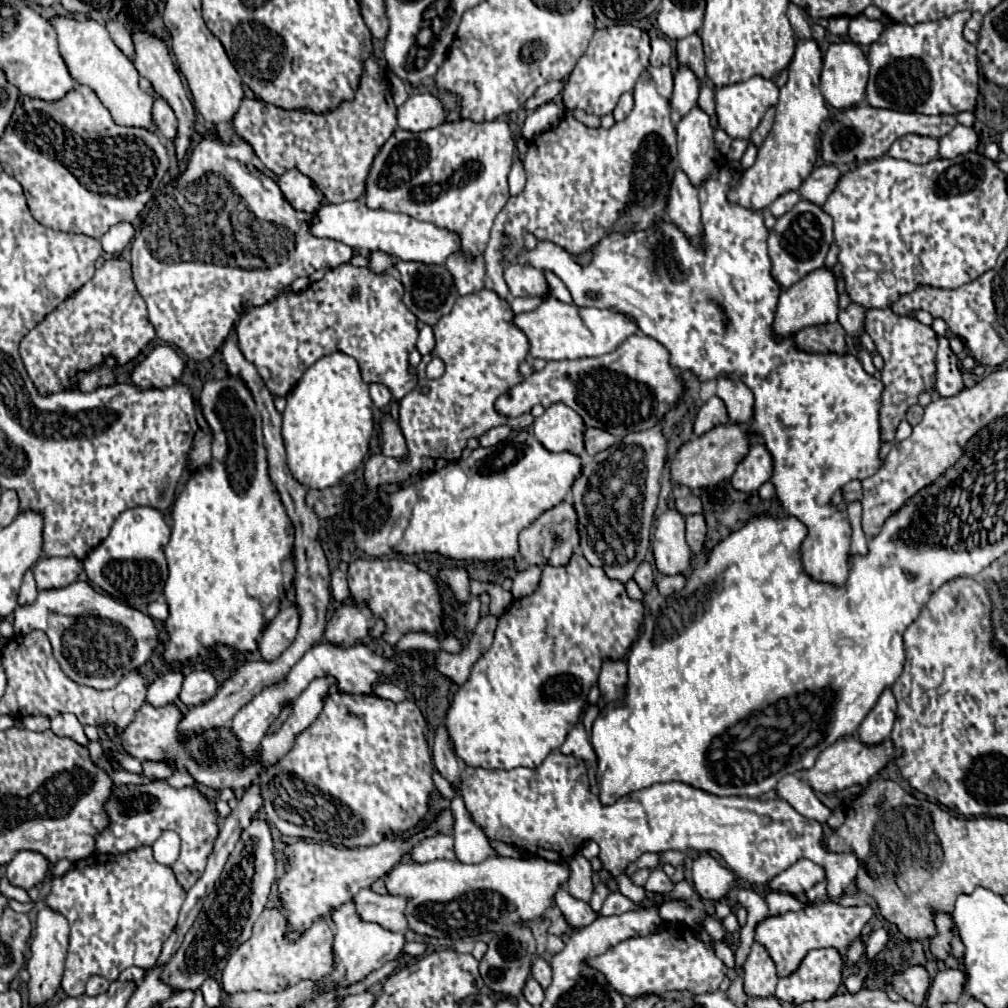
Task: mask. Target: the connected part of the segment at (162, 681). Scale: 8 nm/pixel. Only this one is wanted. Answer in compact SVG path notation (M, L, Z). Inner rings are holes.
M167 672L161 678L157 678L149 690L147 690L147 702L151 706L165 706L177 700L179 690L181 690L181 682L183 682L183 674L181 672Z

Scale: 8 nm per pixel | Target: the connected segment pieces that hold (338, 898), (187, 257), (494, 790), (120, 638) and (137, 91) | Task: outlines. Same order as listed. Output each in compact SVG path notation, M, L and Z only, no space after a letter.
M443 812L431 828L423 830L421 834L399 842L399 840L383 840L375 846L367 848L335 848L331 844L315 844L299 840L295 844L287 844L283 854L283 872L277 878L277 894L281 902L281 912L285 916L285 938L295 942L313 922L329 918L331 910L353 898L361 888L369 888L377 878L383 878L399 860L401 854L409 852L413 844L417 844L421 838L443 832L451 834L453 830L453 816L451 812Z
M231 130L219 132L219 138L203 138L191 150L187 170L155 198L143 230L131 246L133 280L147 304L157 338L175 344L191 360L205 360L215 354L233 330L243 304L261 306L299 276L311 276L321 268L337 268L353 254L353 248L341 242L311 236L307 230L309 214L293 210L277 182L251 164L251 156L251 146Z
M551 752L551 754L543 760L543 764L541 764L539 768L533 768L533 770L529 770L529 768L513 768L513 770L509 772L509 770L463 768L463 802L465 802L465 808L469 808L469 814L473 816L475 824L483 826L483 830L487 832L489 838L501 840L501 842L507 842L507 844L513 844L513 846L517 846L517 848L521 848L521 850L527 850L531 856L545 858L545 860L549 860L549 862L561 862L561 864L563 864L569 856L573 856L573 854L581 848L581 844L583 844L585 840L595 840L595 842L599 844L599 848L601 848L599 860L601 860L603 866L607 866L607 880L601 880L601 882L609 888L609 892L617 892L617 890L619 890L615 878L621 876L621 874L625 874L627 866L629 866L631 862L635 862L643 852L689 850L689 848L691 848L691 850L697 850L697 852L711 852L711 850L715 850L717 854L723 856L723 860L727 862L727 866L731 866L743 880L747 880L747 882L751 882L751 884L767 884L773 876L777 876L781 870L789 868L789 866L791 866L793 862L797 862L799 858L809 858L809 860L812 860L825 870L825 874L827 874L827 894L829 894L829 898L839 898L839 896L843 896L843 892L845 892L845 890L851 886L851 882L855 880L855 874L857 874L857 868L859 868L859 860L855 858L855 854L835 854L835 852L829 852L829 850L825 848L821 822L801 816L793 806L787 806L787 802L781 800L781 798L775 798L775 800L741 798L741 796L719 798L719 796L707 794L707 792L703 792L703 790L697 790L697 788L693 788L693 786L687 786L687 784L683 784L683 782L667 782L667 784L653 784L653 786L649 786L649 788L645 788L645 790L639 790L639 792L631 792L631 794L619 798L619 800L617 800L615 804L611 804L611 806L601 806L601 804L599 804L599 798L597 798L595 794L591 794L591 790L589 790L589 780L587 780L585 762L579 760L579 758L573 758L573 756L565 756L565 754L561 754L561 752Z
M73 582L65 588L41 590L33 604L17 606L13 616L15 632L29 634L33 630L43 630L63 672L77 684L97 690L117 686L125 674L145 664L159 640L151 616L111 598L109 594L93 590L89 582Z
M57 18L51 22L57 30L59 50L69 68L69 74L79 82L89 86L103 106L111 112L113 122L121 126L137 126L149 132L157 132L153 126L153 96L139 86L139 74L133 62L115 46L105 26L95 20L73 20L73 18Z

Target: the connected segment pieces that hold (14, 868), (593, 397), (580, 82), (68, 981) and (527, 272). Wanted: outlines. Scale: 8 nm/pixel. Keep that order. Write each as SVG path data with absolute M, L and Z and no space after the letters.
M23 850L19 852L9 864L7 864L7 872L5 878L9 880L9 884L19 886L23 890L33 888L35 884L39 884L45 874L49 872L49 862L47 858L43 858L37 852L29 852Z
M633 334L613 352L597 358L547 362L541 372L527 376L509 394L503 394L495 402L495 408L503 416L513 418L529 412L535 404L547 408L555 402L563 402L583 418L585 426L607 430L613 436L625 436L659 424L667 410L677 404L679 396L681 380L677 370L669 364L669 352L657 340Z
M617 24L611 28L597 30L593 40L589 42L587 52L579 58L575 70L565 82L563 90L563 104L567 110L583 108L585 112L605 116L611 114L617 106L621 94L631 92L639 74L649 66L649 36L631 26L631 24Z
M149 846L131 850L127 854L117 854L117 856L91 854L89 858L75 862L65 876L53 878L51 892L45 900L45 904L51 910L65 916L71 926L69 952L65 960L65 974L63 974L61 988L69 996L79 996L85 992L85 982L95 974L113 982L129 966L151 970L157 962L163 942L175 930L177 916L183 902L185 902L185 890L175 880L173 870L169 866L155 862Z
M509 262L503 276L513 296L545 296L549 292L543 272L533 270L533 266L521 266L521 262Z

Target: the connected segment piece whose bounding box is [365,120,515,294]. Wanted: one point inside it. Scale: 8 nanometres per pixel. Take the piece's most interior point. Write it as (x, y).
(455, 175)

